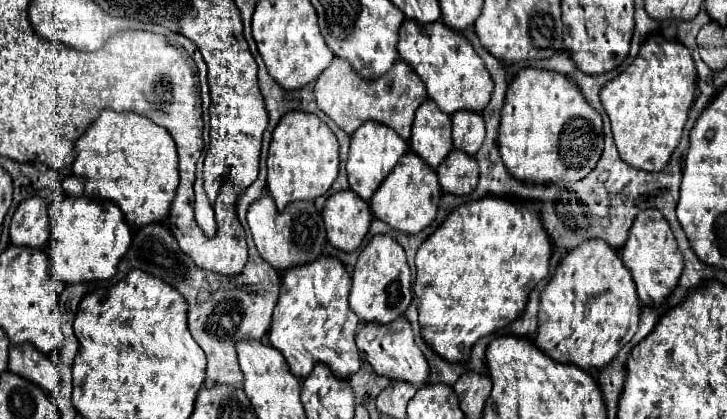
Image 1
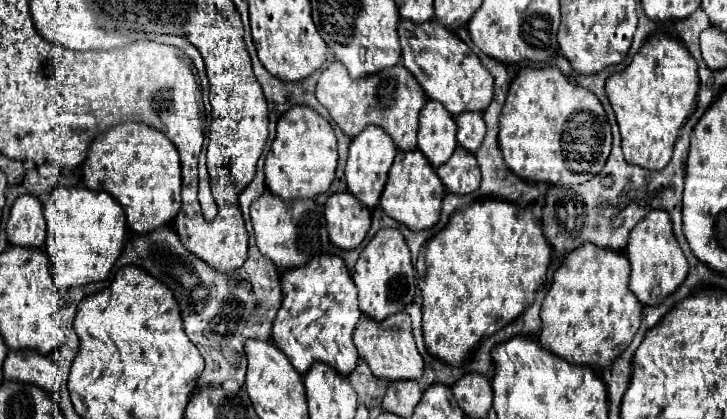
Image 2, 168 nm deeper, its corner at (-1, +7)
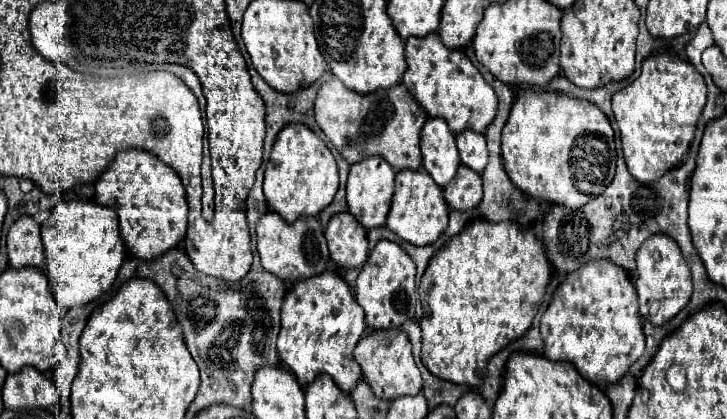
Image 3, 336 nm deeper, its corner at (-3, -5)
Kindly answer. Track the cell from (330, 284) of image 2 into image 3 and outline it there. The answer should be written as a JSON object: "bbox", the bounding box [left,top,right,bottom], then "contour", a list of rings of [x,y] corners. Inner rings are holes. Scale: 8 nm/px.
{"bbox":[278,272,364,394],"contour":[[[322,272],[310,280],[296,282],[286,294],[282,304],[278,356],[302,386],[308,386],[320,372],[326,372],[334,378],[342,392],[348,394],[362,378],[360,366],[352,356],[362,332],[364,310],[354,300],[348,284],[332,272]]]}

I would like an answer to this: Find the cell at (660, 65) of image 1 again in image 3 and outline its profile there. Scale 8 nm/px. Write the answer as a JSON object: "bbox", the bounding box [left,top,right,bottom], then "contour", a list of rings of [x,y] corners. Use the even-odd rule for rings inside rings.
{"bbox":[612,54,706,182],"contour":[[[654,54],[642,62],[642,74],[624,90],[614,94],[612,110],[622,134],[622,150],[628,172],[638,182],[654,182],[676,168],[690,148],[696,122],[706,104],[702,74],[678,56]]]}

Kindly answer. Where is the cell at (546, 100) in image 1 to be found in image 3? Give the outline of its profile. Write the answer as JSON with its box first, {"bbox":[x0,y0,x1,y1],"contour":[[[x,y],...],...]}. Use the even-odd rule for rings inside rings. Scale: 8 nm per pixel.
{"bbox":[502,90,614,208],"contour":[[[524,90],[502,130],[502,160],[510,180],[524,194],[582,208],[600,196],[614,178],[614,130],[596,104],[560,92]]]}

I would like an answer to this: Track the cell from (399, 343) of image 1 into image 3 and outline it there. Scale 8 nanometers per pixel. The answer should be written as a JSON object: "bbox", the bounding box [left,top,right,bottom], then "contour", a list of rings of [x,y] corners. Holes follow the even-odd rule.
{"bbox":[354,328,422,400],"contour":[[[400,328],[374,330],[374,332],[366,334],[358,342],[358,346],[354,350],[354,358],[360,364],[364,380],[370,384],[374,396],[378,396],[382,400],[396,400],[400,396],[414,396],[422,390],[422,376],[414,364],[408,336]]]}

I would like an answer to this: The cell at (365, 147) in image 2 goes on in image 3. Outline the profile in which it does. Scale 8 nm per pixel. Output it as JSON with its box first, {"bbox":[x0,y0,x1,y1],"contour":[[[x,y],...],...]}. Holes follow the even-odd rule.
{"bbox":[346,156,396,230],"contour":[[[372,156],[372,158],[366,158],[366,160],[350,166],[348,184],[346,184],[346,202],[348,202],[350,214],[366,230],[386,224],[386,216],[388,216],[390,200],[392,200],[392,192],[394,192],[394,176],[396,176],[394,168],[386,166],[386,162],[380,156]]]}

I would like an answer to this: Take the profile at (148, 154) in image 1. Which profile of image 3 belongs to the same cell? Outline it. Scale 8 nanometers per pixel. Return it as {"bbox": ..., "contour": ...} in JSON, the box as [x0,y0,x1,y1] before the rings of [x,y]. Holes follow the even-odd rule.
{"bbox":[96,150,188,260],"contour":[[[122,150],[96,182],[96,202],[114,208],[126,250],[140,260],[156,260],[176,248],[186,234],[188,204],[178,174],[144,150]]]}

